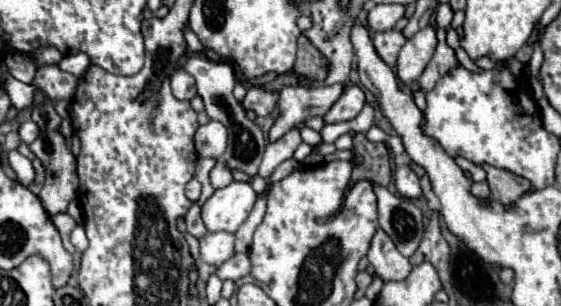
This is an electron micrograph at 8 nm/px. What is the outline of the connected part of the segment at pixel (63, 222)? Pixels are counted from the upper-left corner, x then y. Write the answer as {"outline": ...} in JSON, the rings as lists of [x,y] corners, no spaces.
{"outline":[[[56,214],[56,216],[52,218],[52,224],[54,224],[56,230],[60,232],[62,242],[64,242],[64,248],[66,248],[70,254],[74,254],[76,248],[70,244],[70,232],[72,232],[72,228],[76,226],[76,220],[74,220],[72,216],[68,216],[68,214]]]}

